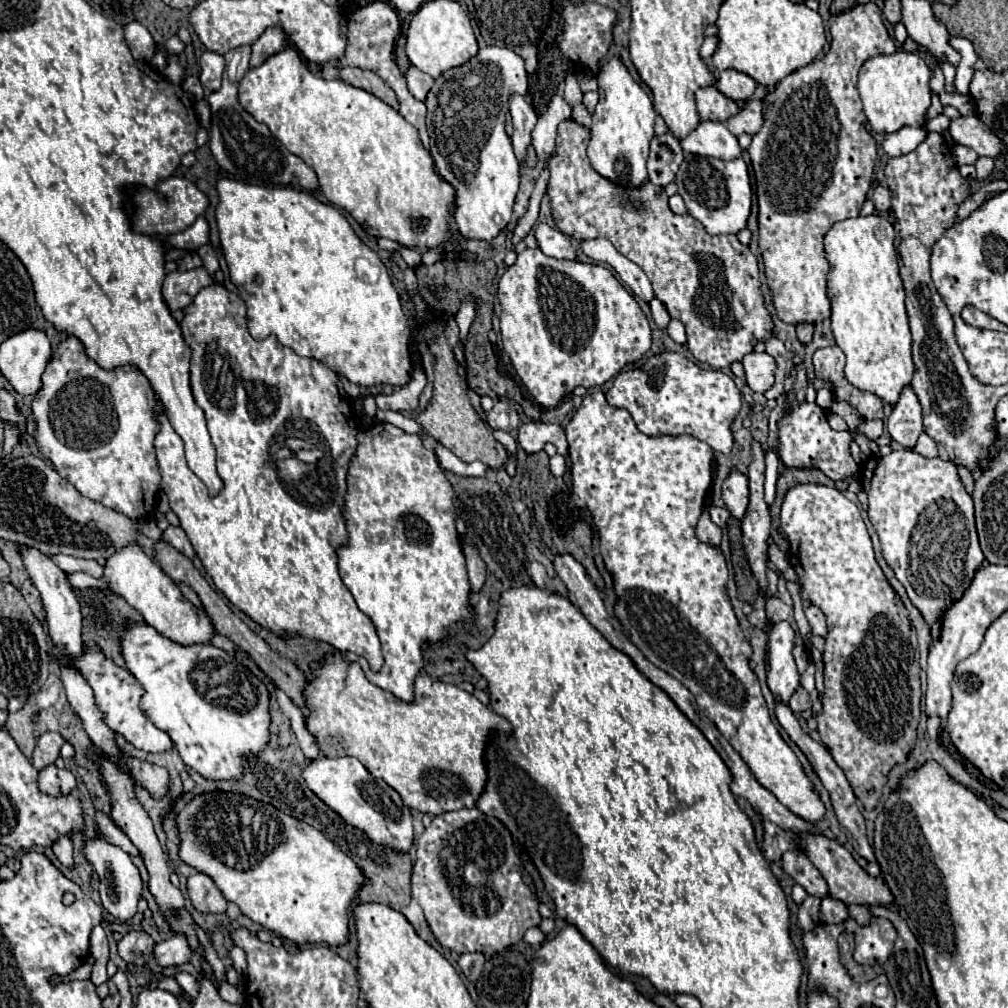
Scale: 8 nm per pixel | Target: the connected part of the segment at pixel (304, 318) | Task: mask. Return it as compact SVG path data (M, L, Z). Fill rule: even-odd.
M221 178L217 182L217 194L219 204L215 218L221 248L231 282L247 304L251 336L263 340L275 334L283 346L295 350L299 356L317 358L363 388L383 384L405 386L411 376L409 324L401 310L399 294L379 256L359 240L347 218L335 206L323 204L311 194L295 188L265 188ZM357 258L367 258L379 268L381 274L377 282L363 282L357 276Z

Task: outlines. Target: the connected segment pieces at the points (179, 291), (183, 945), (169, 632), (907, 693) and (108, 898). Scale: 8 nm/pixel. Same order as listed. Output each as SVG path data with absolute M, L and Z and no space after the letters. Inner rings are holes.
M193 268L187 272L175 270L165 276L161 292L167 308L173 312L189 306L197 292L209 284L213 284L213 278L207 274L205 268Z
M175 932L155 946L155 958L161 966L181 966L193 958L193 950L187 944L187 936Z
M129 544L125 548L119 548L109 560L105 562L105 574L99 580L99 588L109 588L127 604L131 604L147 624L157 628L161 634L167 638L179 642L179 644L201 644L201 642L211 642L213 636L213 624L209 618L199 612L179 590L175 580L171 580L159 564L155 564L139 544Z
M795 484L789 488L781 506L781 528L789 540L789 562L799 576L801 598L819 606L827 616L829 630L823 648L823 708L815 718L821 742L845 772L855 796L865 804L877 804L889 770L895 764L905 762L909 750L915 746L921 700L921 668L915 628L911 626L909 612L901 598L895 594L875 560L871 538L857 506L837 488L821 484Z
M99 830L93 838L83 838L81 850L83 850L87 862L91 862L91 866L95 868L95 872L99 876L99 894L101 894L103 908L121 922L131 920L137 912L137 902L141 900L141 890L143 890L141 874L139 874L137 866L131 862L131 856L127 852L123 852L119 846L109 844Z

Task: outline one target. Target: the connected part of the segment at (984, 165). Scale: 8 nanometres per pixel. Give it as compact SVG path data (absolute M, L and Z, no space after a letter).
M979 157L975 168L977 171L977 179L979 181L985 181L990 178L994 170L994 161L988 157Z

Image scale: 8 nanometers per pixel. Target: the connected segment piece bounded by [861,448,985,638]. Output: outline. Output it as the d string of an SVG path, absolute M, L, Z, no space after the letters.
M909 448L893 450L887 456L869 456L861 468L861 484L869 494L867 516L879 534L887 564L893 568L897 580L907 588L911 602L921 610L925 622L931 628L931 636L939 638L941 614L947 610L947 606L963 596L975 572L985 560L977 542L973 498L961 484L953 462L941 458L925 458Z

